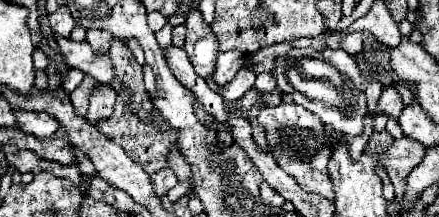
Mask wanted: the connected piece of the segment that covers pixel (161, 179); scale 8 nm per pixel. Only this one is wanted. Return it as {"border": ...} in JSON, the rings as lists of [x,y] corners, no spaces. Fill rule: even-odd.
{"border":[[[164,167],[164,169],[160,169],[158,173],[152,175],[152,181],[156,185],[156,193],[162,197],[166,191],[170,191],[176,185],[178,179],[176,179],[176,173],[170,167]]]}

